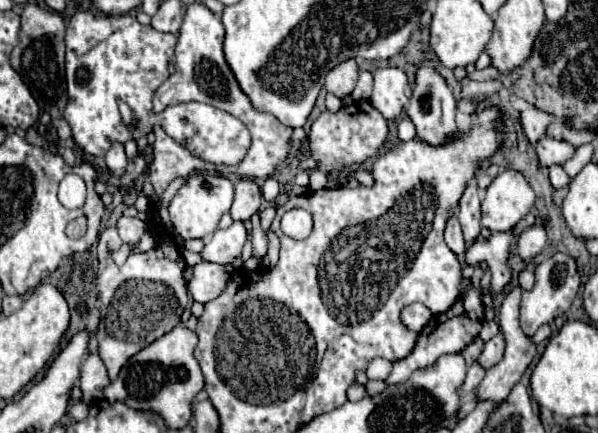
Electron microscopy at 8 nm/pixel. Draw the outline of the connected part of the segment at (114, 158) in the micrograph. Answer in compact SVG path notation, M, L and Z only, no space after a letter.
M119 143L111 145L109 153L105 155L105 161L107 161L109 171L113 171L115 175L119 175L119 177L121 177L121 175L125 173L125 165L127 165L127 155L125 155L123 145L119 145Z

